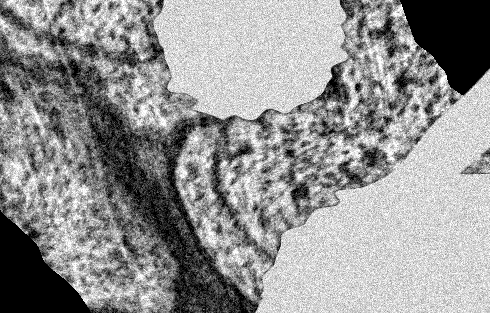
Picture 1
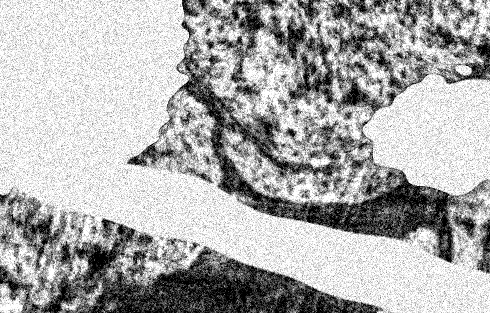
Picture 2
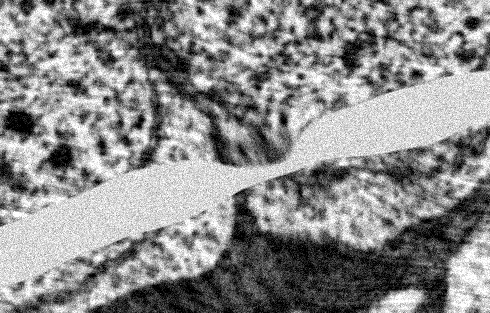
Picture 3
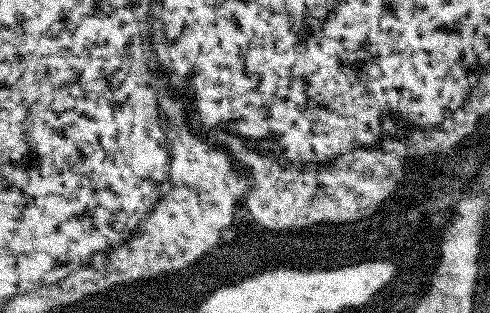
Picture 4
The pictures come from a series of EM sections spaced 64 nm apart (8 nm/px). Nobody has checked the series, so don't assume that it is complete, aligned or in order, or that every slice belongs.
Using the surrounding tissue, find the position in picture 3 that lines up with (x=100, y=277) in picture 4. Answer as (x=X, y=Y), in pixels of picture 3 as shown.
(x=111, y=293)

